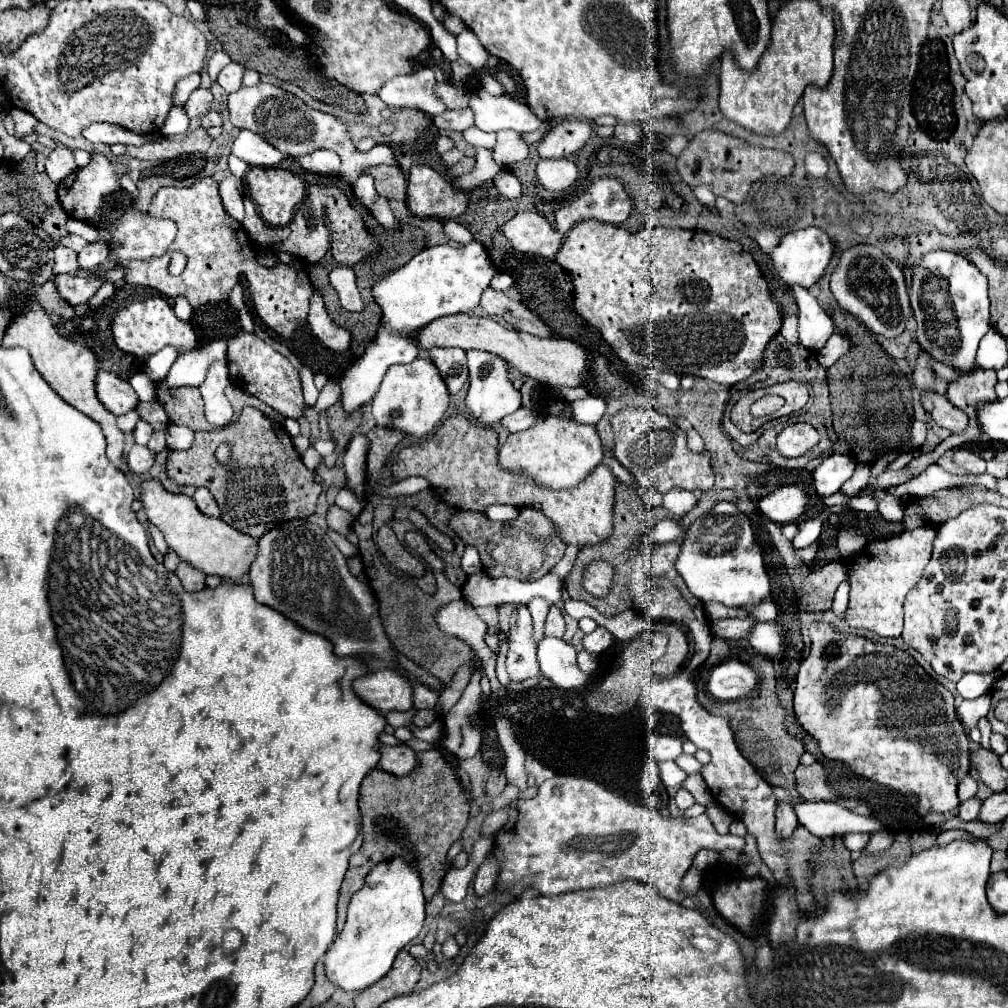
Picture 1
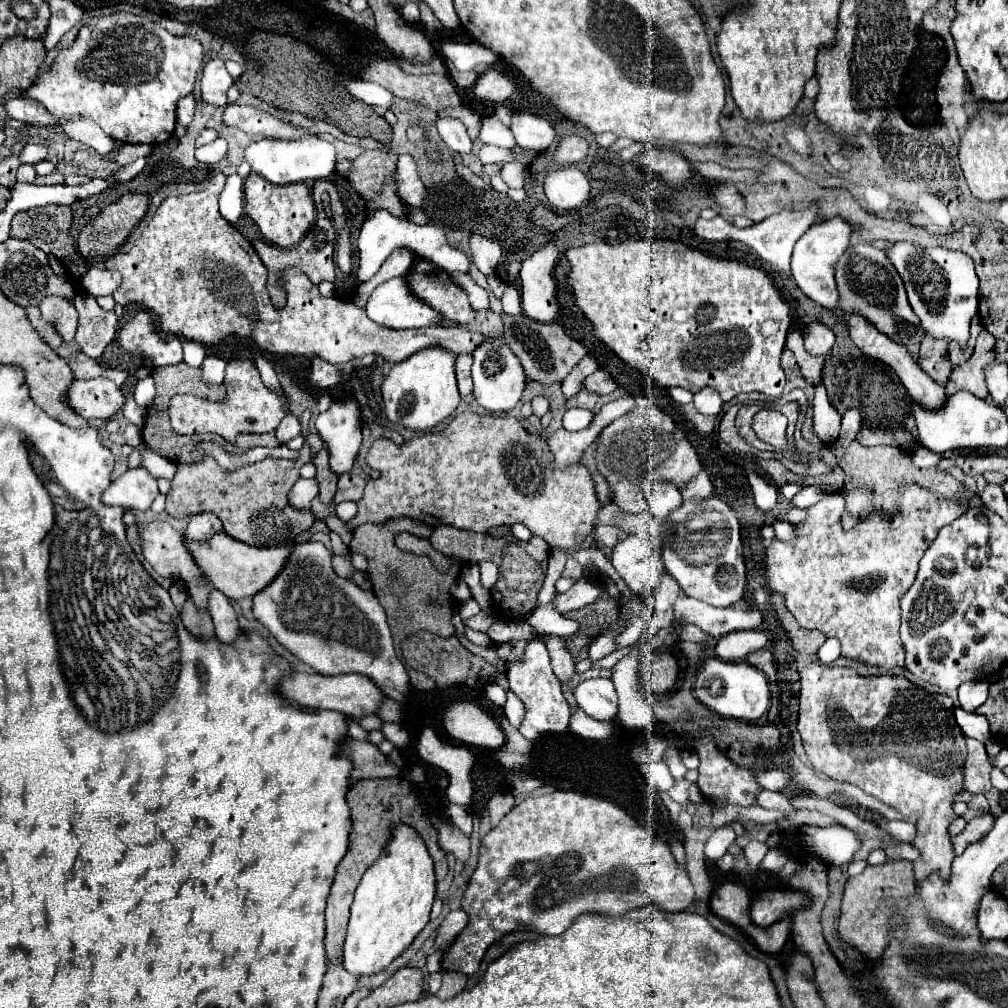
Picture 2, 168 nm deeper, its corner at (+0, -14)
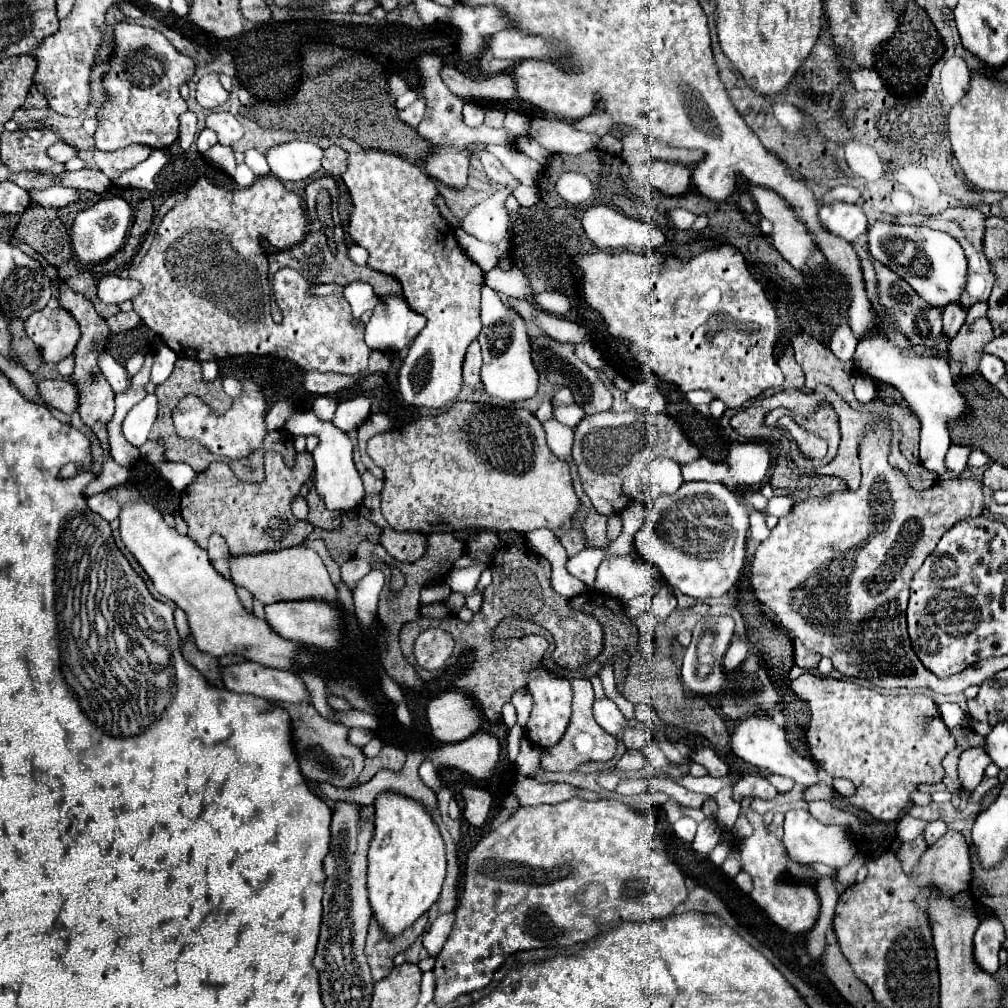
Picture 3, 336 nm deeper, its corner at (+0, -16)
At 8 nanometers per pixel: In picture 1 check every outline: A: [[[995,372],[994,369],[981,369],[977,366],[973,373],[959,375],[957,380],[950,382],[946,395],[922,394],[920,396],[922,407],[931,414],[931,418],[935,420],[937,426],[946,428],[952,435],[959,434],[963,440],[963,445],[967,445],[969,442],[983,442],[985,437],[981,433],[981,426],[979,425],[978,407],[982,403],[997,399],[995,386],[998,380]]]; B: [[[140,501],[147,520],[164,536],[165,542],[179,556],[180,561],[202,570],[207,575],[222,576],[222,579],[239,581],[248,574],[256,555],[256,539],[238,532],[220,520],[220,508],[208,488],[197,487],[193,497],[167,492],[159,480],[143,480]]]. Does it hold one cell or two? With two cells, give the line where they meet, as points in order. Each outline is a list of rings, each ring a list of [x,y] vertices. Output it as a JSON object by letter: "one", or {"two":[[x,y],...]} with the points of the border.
{"A":{"two":[[946,395],[946,398],[967,416],[968,425],[959,434]]},"B":{"two":[[192,498],[193,503],[200,511],[210,517],[219,518]]}}

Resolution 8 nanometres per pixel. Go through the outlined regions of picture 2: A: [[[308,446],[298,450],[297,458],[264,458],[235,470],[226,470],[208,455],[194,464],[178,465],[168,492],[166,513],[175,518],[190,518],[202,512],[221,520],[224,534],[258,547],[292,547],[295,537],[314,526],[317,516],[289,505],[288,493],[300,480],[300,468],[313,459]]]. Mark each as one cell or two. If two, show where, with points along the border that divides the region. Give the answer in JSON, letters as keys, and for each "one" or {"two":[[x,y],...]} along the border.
{"A":"one"}

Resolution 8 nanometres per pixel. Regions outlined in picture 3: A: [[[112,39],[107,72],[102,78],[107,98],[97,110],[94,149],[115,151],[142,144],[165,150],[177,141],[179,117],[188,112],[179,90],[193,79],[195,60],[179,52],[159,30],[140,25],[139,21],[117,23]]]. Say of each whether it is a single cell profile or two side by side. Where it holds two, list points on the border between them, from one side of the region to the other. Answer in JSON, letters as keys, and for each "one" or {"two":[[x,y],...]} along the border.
{"A":"one"}

